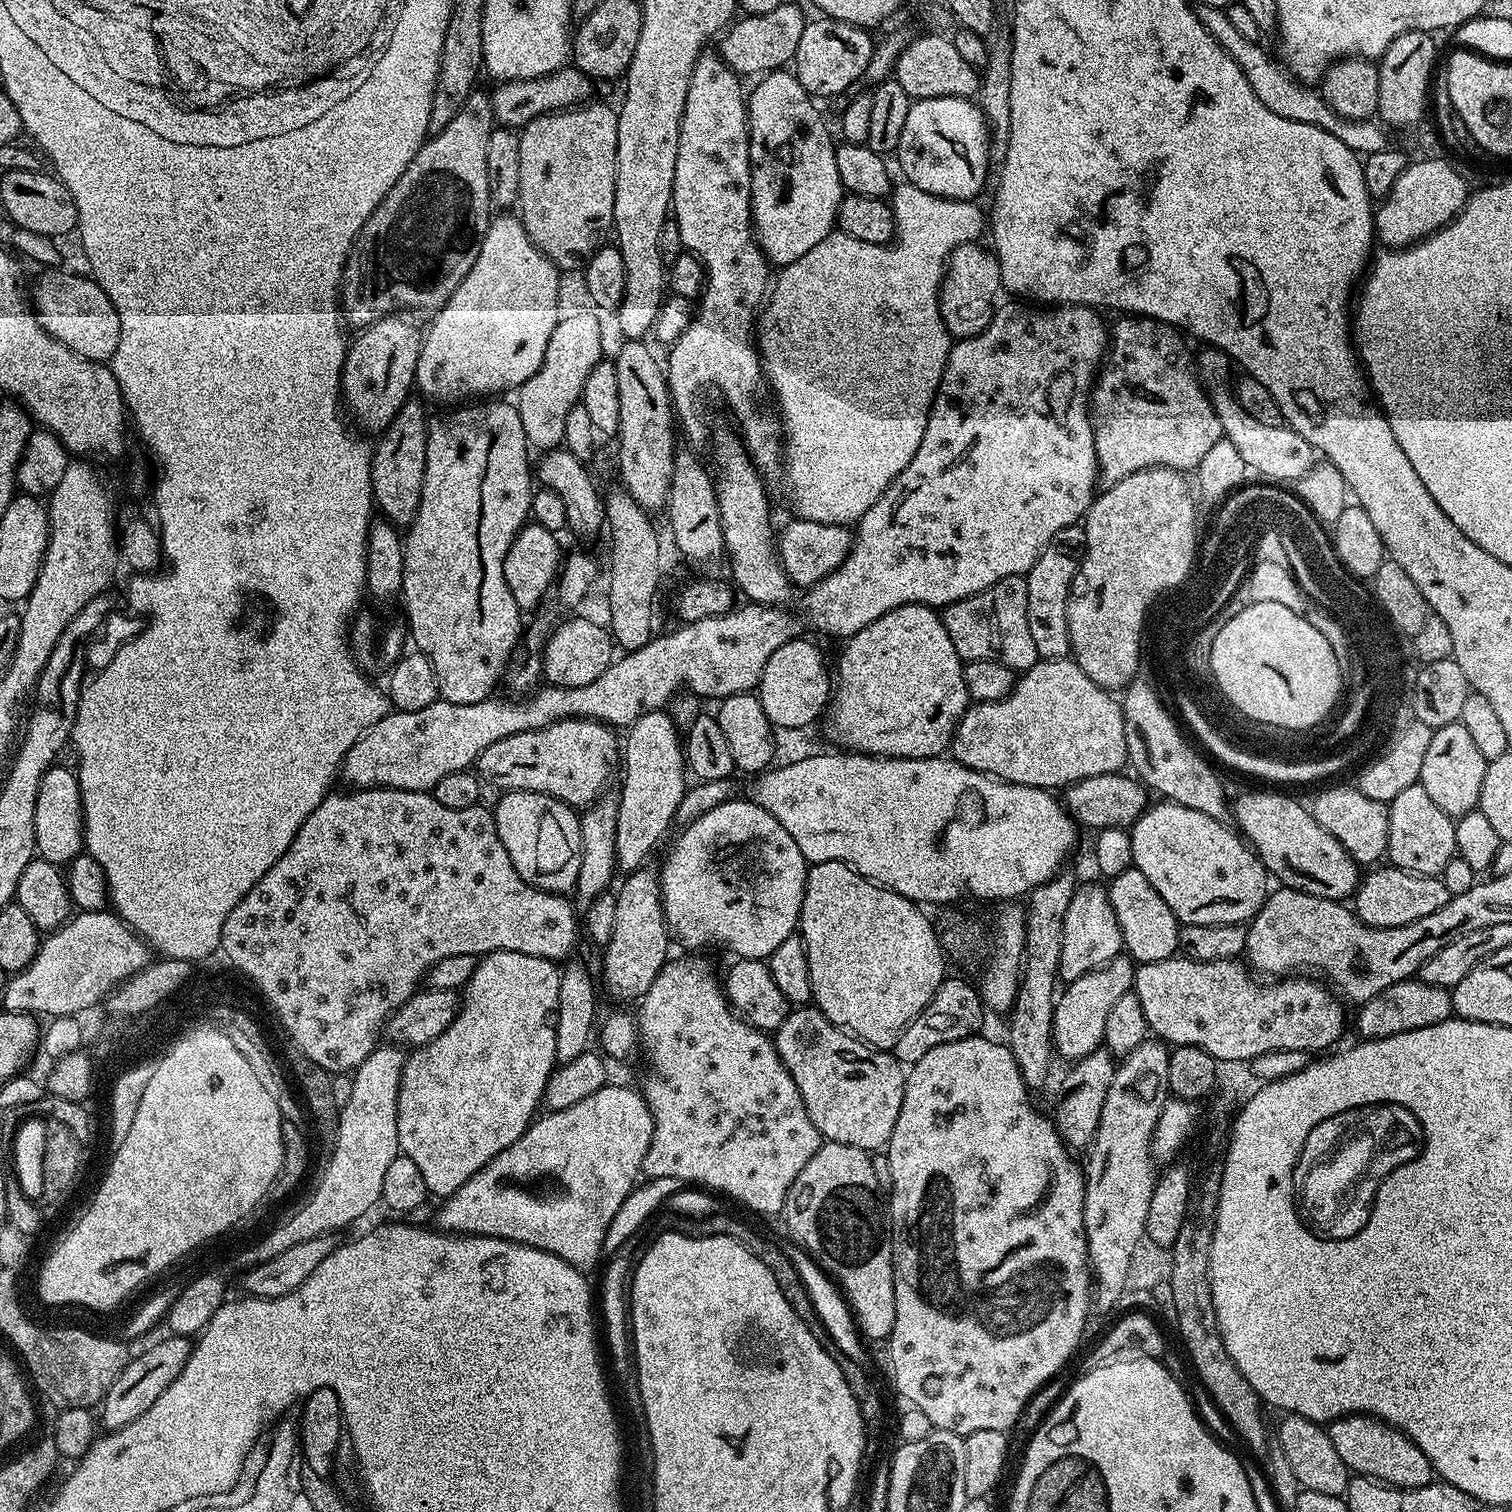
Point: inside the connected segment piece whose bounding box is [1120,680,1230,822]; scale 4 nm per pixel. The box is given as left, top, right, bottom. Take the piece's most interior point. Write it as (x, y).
(1165, 762)

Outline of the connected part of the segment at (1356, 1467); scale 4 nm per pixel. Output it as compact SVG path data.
M1353 1414L1331 1421L1327 1429L1330 1442L1334 1442L1334 1450L1338 1450L1338 1458L1342 1458L1349 1473L1367 1476L1369 1480L1393 1488L1421 1488L1433 1483L1430 1458L1418 1450L1418 1446L1405 1432L1399 1432L1385 1420L1379 1420L1376 1416Z

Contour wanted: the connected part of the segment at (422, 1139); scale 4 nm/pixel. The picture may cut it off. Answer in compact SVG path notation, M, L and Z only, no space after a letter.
M487 953L462 989L460 1012L454 1022L434 1042L423 1044L405 1059L398 1090L400 1152L418 1166L433 1197L454 1194L486 1162L518 1142L537 1115L546 1082L557 1067L554 1042L560 974L553 961L534 954Z

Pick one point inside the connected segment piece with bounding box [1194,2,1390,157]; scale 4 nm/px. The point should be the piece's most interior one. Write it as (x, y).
(1277, 89)

